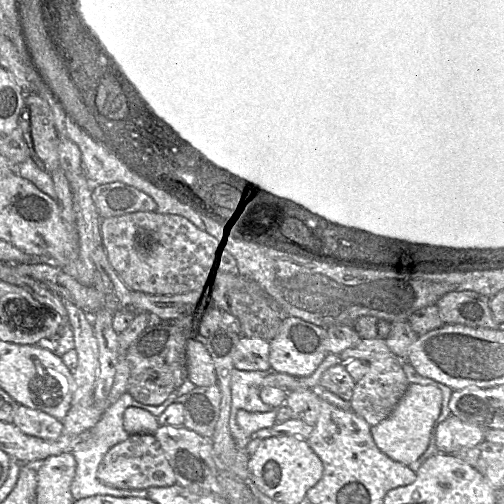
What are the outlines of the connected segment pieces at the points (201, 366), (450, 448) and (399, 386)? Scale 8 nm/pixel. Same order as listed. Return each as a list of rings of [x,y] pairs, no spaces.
[[[189,341],[187,356],[189,380],[191,382],[200,388],[220,388],[220,378],[214,358],[204,343]]]
[[[450,415],[435,427],[434,438],[438,452],[451,454],[480,444],[485,440],[485,432],[477,424]]]
[[[396,355],[370,360],[367,372],[354,386],[349,400],[350,409],[363,417],[372,427],[392,413],[411,384],[402,369],[402,362]]]

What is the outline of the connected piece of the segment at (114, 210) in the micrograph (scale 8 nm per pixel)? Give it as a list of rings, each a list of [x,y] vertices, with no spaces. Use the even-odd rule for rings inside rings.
[[[122,182],[95,186],[92,198],[101,218],[156,211],[156,204],[152,198]]]

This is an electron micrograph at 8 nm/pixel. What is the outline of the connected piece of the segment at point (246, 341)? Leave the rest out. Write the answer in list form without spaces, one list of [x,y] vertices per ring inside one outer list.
[[[243,337],[235,347],[235,367],[241,371],[272,373],[270,341],[260,338]]]

